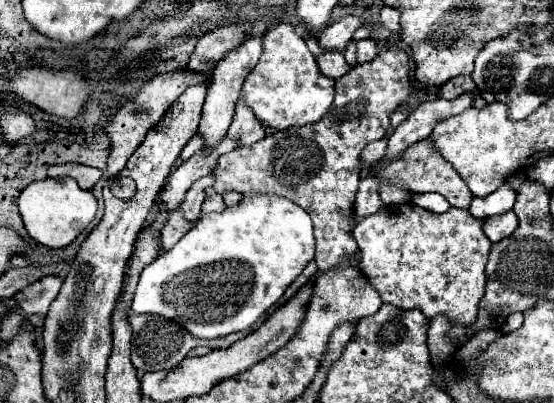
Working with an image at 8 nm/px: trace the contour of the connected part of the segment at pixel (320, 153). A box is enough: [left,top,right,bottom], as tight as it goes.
[210,43,416,271]

